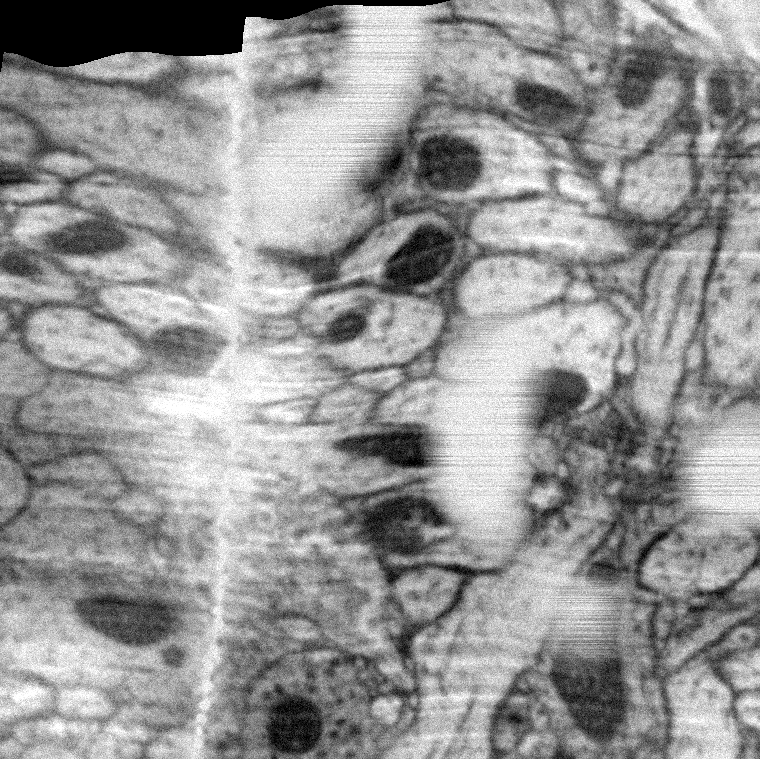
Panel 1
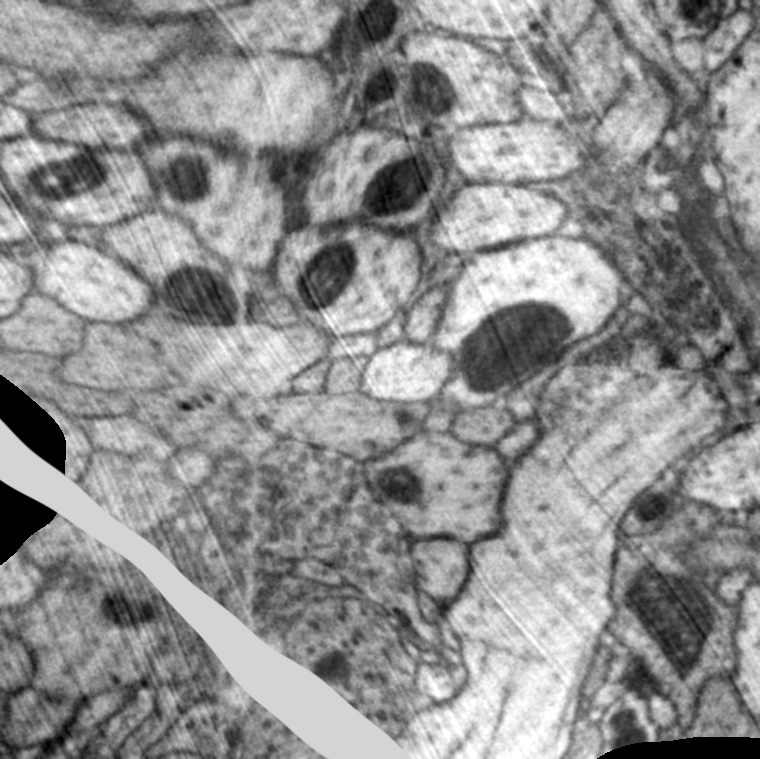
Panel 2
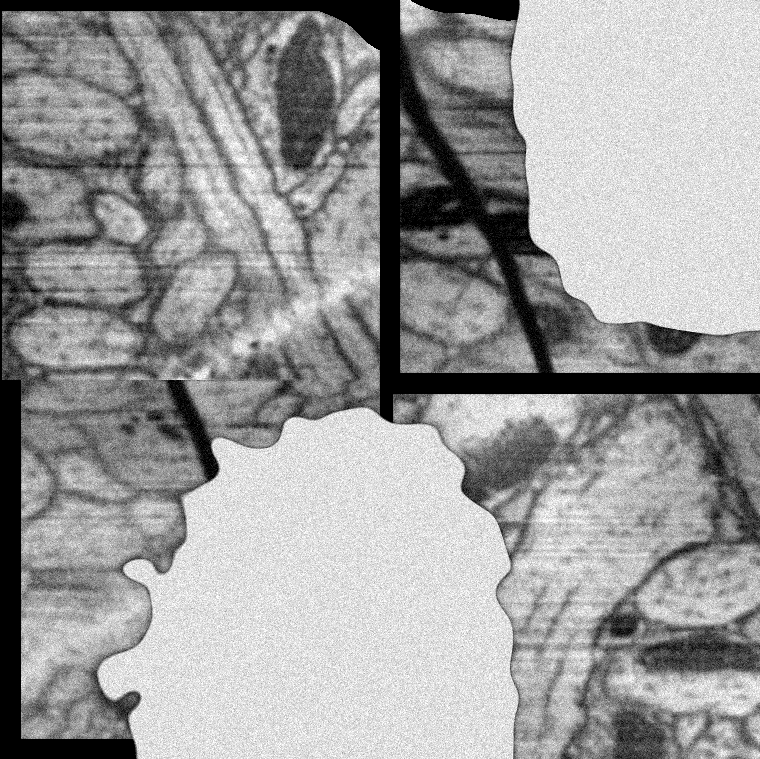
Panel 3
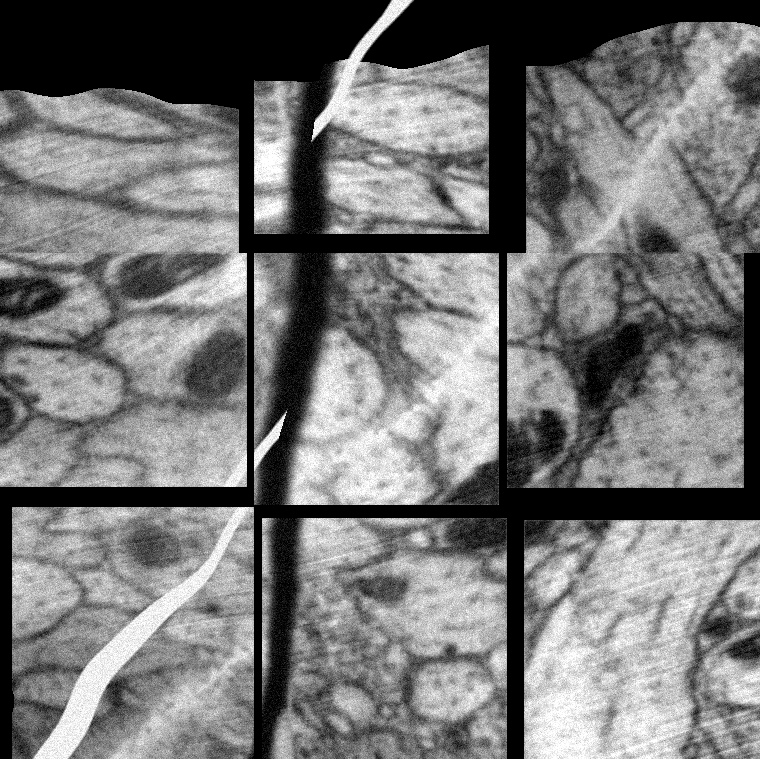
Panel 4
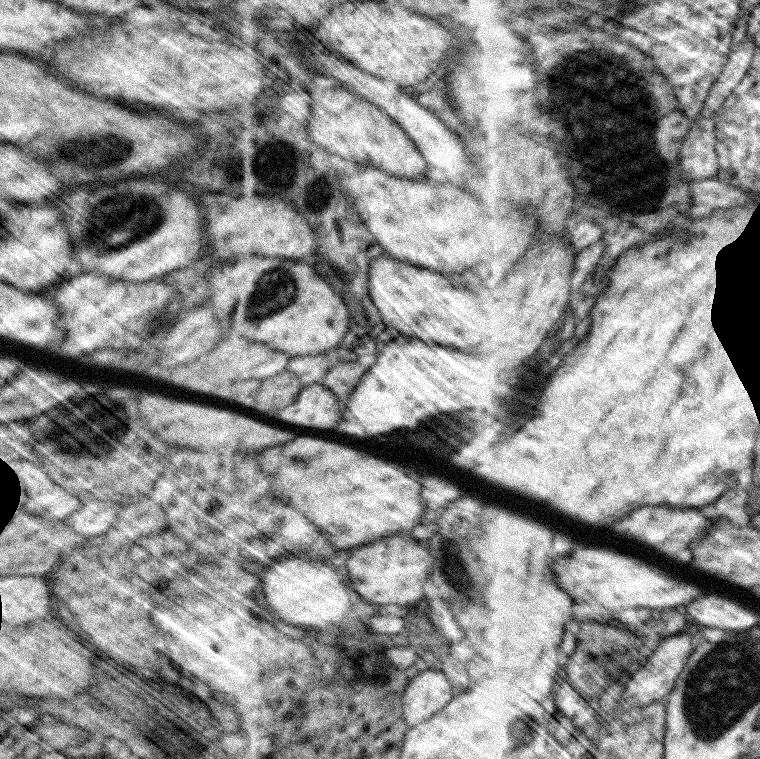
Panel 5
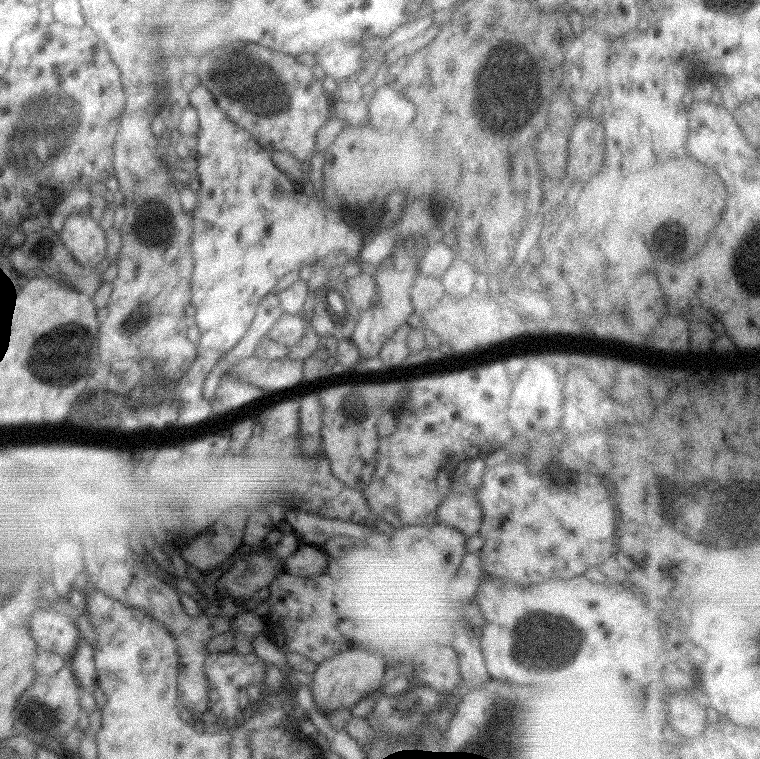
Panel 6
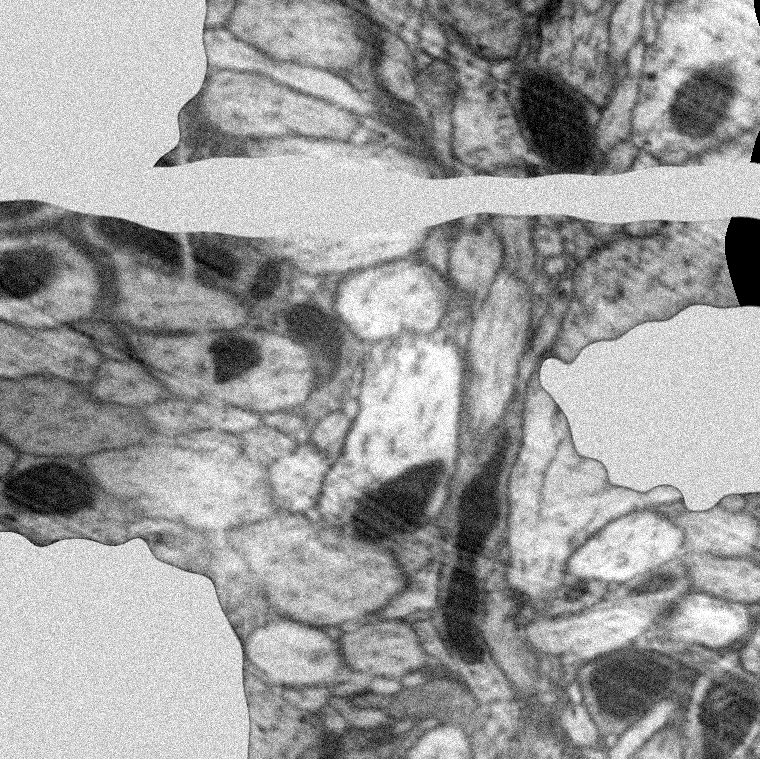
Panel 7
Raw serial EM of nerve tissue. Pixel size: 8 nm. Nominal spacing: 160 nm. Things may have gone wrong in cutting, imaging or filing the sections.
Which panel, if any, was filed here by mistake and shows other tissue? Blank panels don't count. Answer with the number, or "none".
6

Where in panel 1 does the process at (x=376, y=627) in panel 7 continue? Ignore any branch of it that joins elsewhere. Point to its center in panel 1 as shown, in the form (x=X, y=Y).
(x=428, y=595)

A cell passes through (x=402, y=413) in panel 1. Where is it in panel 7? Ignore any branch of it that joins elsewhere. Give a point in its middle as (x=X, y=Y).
(x=296, y=480)

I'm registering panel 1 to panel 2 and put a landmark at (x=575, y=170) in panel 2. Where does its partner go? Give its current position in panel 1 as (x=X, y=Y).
(x=565, y=244)

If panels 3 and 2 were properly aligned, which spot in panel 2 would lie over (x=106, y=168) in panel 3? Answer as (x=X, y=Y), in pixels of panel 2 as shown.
(x=490, y=44)

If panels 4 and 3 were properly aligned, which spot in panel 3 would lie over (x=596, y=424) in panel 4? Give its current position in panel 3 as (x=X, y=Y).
(x=557, y=449)

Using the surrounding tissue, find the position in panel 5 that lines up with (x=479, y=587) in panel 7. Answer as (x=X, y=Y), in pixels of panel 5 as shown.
(x=477, y=510)

